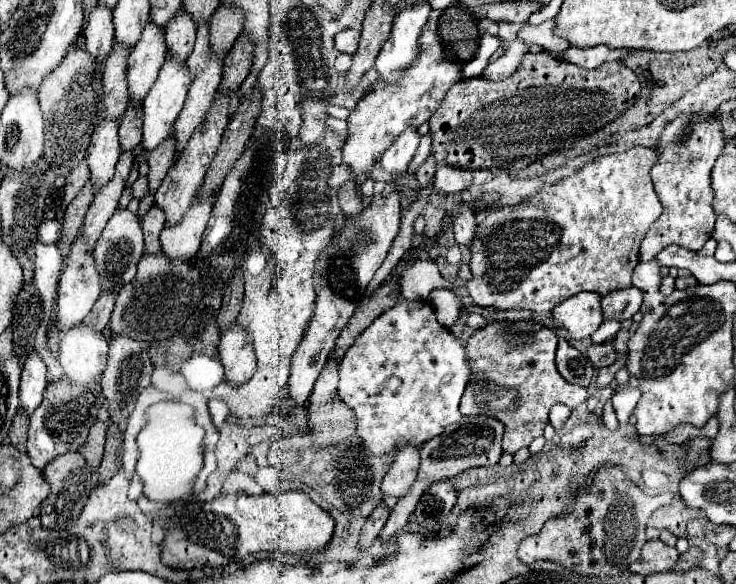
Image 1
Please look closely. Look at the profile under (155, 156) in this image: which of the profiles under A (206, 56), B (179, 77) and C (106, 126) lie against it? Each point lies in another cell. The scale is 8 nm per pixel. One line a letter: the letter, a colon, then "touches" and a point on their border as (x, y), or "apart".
A: touches (176, 142)
B: touches (160, 143)
C: apart

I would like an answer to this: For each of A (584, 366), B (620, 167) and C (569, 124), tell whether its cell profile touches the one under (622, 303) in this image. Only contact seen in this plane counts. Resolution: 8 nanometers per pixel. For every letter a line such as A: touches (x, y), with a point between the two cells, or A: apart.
A: apart
B: touches (616, 289)
C: apart

